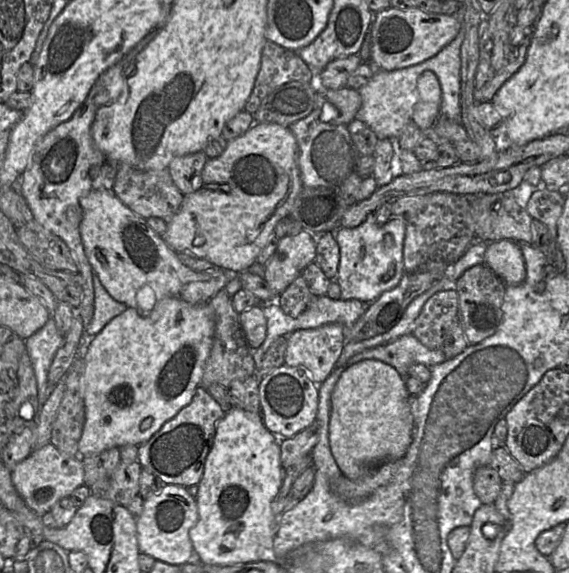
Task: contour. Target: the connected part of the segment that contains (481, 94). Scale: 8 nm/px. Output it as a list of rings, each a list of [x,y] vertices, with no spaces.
[[[537,20],[525,29],[525,37],[519,45],[517,57],[508,62],[501,70],[495,72],[495,75],[480,89],[475,89],[474,99],[478,102],[493,101],[495,95],[503,84],[515,74],[523,65],[526,59],[527,51],[534,36],[537,26]]]

